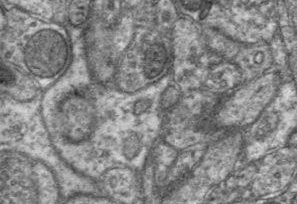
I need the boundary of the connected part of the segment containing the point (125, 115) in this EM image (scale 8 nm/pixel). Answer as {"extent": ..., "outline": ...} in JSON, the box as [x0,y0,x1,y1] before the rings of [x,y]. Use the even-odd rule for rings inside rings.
{"extent":[41,22,173,182],"outline":[[[66,22],[64,27],[71,42],[71,62],[62,76],[43,91],[41,100],[41,115],[52,145],[60,157],[76,172],[97,182],[105,171],[117,166],[126,166],[141,174],[148,157],[150,157],[152,147],[158,140],[161,140],[166,112],[161,107],[161,98],[164,91],[173,84],[173,74],[169,71],[158,81],[133,93],[123,92],[114,84],[102,84],[93,78],[90,71],[86,51],[85,27],[74,26],[69,22]],[[72,94],[78,94],[88,99],[95,110],[92,132],[80,142],[72,142],[61,133],[60,105]],[[139,101],[148,101],[149,106],[143,112],[136,114],[135,104]],[[131,136],[139,138],[140,148],[134,157],[127,158],[123,151],[124,143]]]}

